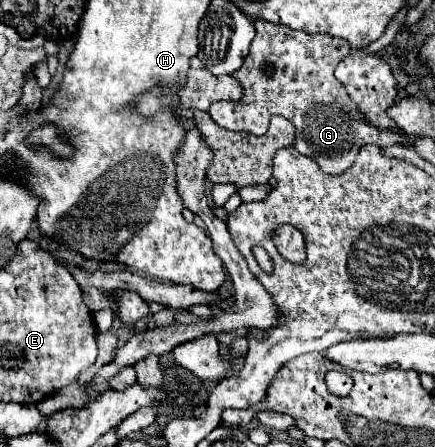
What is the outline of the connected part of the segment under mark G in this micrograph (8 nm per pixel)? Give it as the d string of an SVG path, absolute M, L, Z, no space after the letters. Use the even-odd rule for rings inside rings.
M258 20L254 22L256 26L256 38L250 44L250 52L242 64L232 76L242 84L244 94L240 100L232 102L214 102L208 108L210 118L220 126L230 132L248 132L248 134L266 134L270 119L274 115L284 116L296 124L296 142L294 146L300 150L300 154L306 154L314 158L320 166L322 172L326 174L340 174L346 168L352 166L356 152L364 144L376 144L376 146L406 146L402 138L394 138L394 134L382 134L382 130L374 130L370 122L366 124L366 118L354 110L354 102L346 98L346 90L342 90L342 84L334 78L334 68L338 62L342 62L350 54L350 44L342 38L334 38L328 34L306 34L302 30L294 30L282 24L272 24ZM272 62L274 64L274 74L264 76L264 64Z

